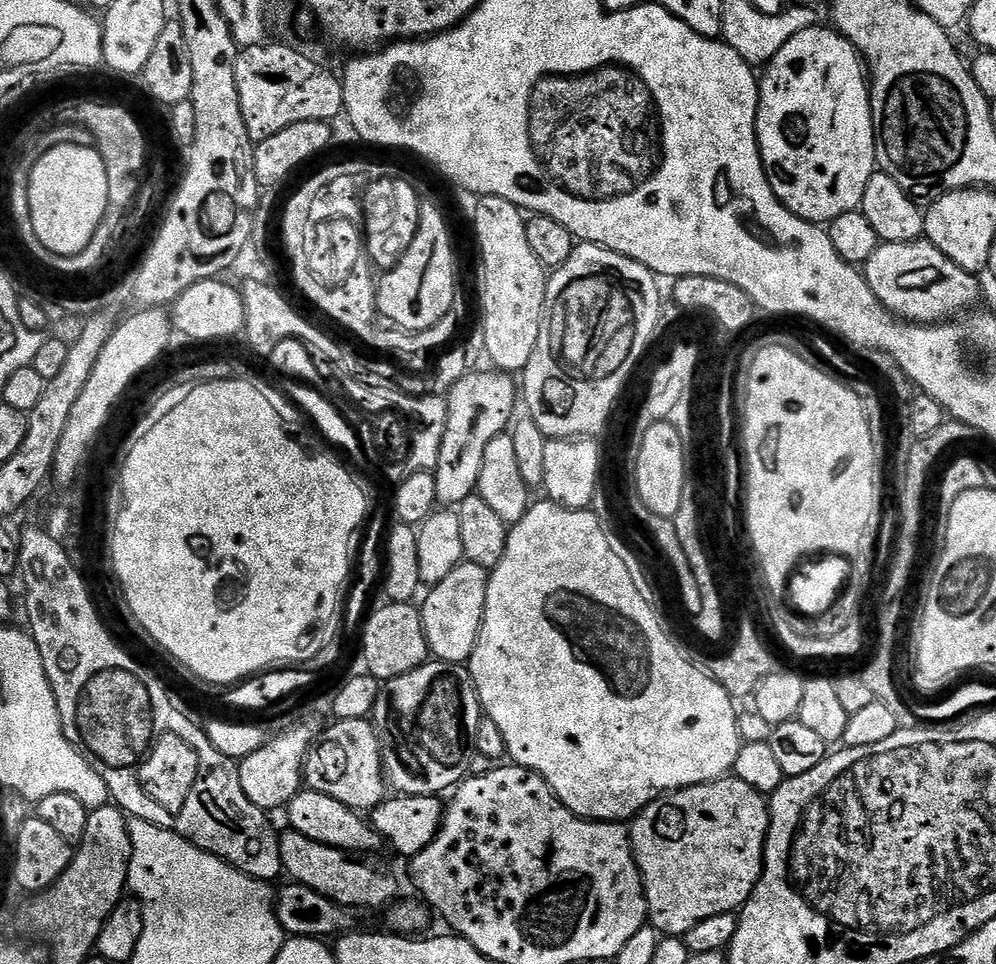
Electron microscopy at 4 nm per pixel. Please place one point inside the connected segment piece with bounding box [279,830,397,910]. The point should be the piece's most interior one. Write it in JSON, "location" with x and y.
{"location":[353,882]}

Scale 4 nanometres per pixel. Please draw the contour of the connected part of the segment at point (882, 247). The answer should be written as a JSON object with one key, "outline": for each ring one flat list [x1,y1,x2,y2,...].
{"outline":[[927,238,910,242,881,243,862,266,870,290,893,316,914,324,938,324,971,309,980,296,975,275,962,270]]}

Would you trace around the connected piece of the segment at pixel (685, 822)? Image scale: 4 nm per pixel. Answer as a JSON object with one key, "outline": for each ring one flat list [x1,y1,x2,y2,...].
{"outline":[[735,778,711,780,698,786,666,792,646,805,631,821,632,856,644,883,651,927,666,936,685,936,698,922,714,914,736,912,752,897,764,869,770,804,761,793]]}

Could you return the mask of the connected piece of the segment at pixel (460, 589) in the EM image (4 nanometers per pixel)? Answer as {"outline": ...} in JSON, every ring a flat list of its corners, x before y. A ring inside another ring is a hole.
{"outline":[[462,562,442,582,431,585,428,597,422,603,420,617,424,623,424,633,429,653,447,664,464,664,471,661,472,651,480,637,480,627,484,621,486,590,488,589,489,569]]}

